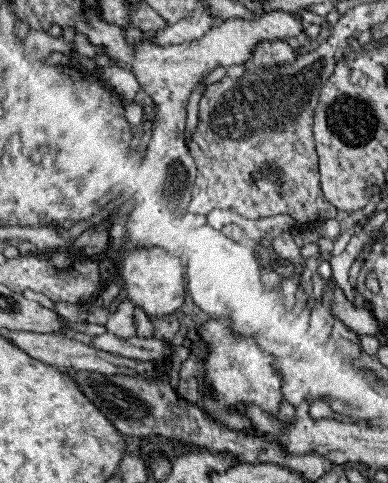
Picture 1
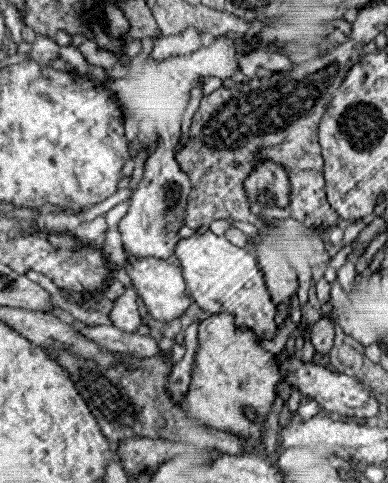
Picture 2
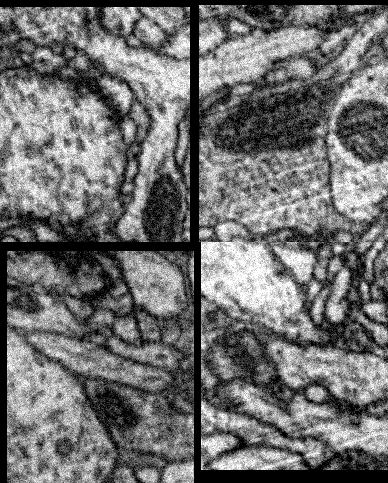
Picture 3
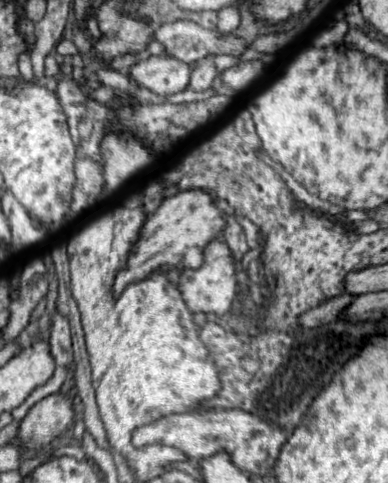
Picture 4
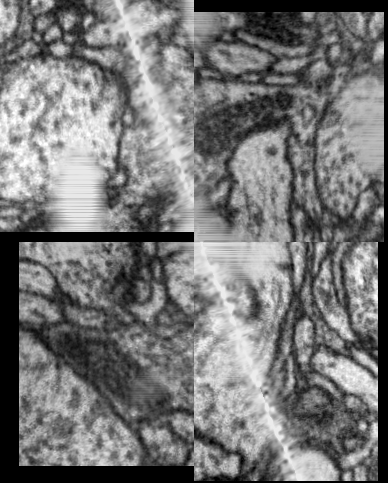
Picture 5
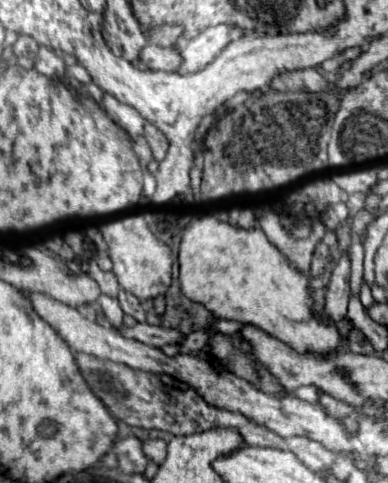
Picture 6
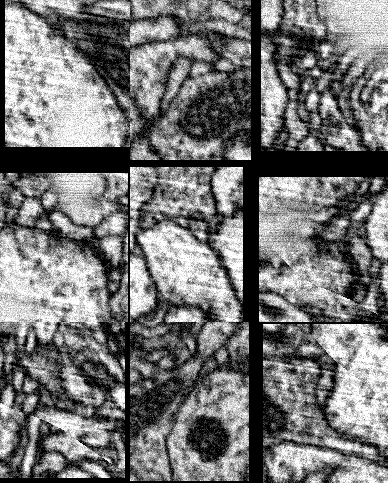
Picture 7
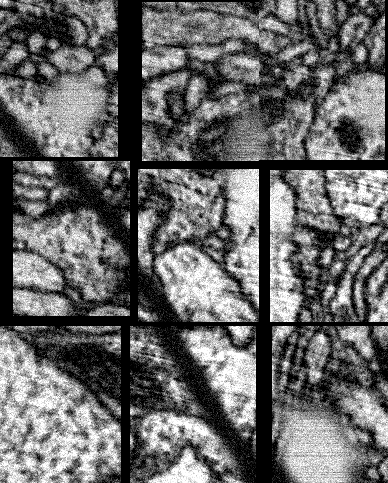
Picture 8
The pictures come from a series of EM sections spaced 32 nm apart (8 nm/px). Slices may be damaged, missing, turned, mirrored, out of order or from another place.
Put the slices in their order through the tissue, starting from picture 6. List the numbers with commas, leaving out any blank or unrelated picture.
6, 3, 1, 2, 7, 8, 5, 4

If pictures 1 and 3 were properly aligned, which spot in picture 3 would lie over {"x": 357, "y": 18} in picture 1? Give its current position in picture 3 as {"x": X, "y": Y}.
{"x": 377, "y": 25}

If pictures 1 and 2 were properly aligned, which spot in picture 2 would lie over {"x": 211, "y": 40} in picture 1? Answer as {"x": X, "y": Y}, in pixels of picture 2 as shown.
{"x": 205, "y": 54}

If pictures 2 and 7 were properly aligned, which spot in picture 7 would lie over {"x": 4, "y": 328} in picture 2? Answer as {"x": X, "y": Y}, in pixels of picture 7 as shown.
{"x": 24, "y": 8}

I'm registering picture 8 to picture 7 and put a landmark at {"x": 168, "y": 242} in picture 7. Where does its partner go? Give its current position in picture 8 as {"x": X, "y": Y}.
{"x": 189, "y": 268}

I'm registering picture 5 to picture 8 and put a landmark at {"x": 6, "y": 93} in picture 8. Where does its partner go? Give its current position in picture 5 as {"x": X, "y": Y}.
{"x": 43, "y": 74}

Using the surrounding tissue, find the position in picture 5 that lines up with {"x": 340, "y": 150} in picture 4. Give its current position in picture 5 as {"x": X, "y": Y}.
{"x": 39, "y": 144}

